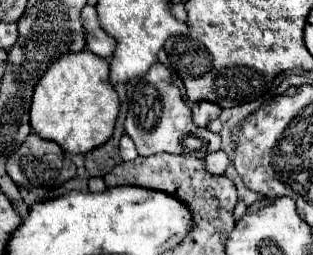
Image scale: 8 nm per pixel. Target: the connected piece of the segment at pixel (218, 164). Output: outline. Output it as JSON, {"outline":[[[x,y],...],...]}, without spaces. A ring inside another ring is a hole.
{"outline":[[[212,152],[210,156],[206,156],[204,158],[204,164],[206,164],[206,168],[212,172],[212,174],[224,174],[224,170],[226,170],[226,166],[230,164],[230,160],[228,160],[228,156],[224,154],[224,152]]]}

